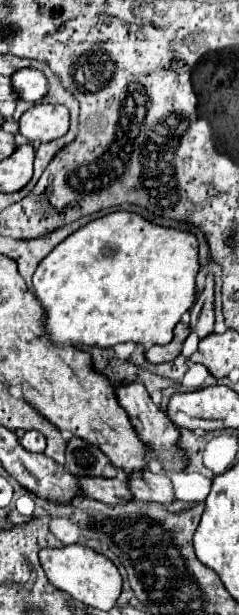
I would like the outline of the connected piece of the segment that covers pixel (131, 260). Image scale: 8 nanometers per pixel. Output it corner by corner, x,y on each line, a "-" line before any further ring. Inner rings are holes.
135,212
105,214
51,250
33,274
33,288
45,308
47,332
55,344
89,344
111,348
121,342
169,344
173,328
195,302
195,278
199,272
197,238
193,232
157,226

